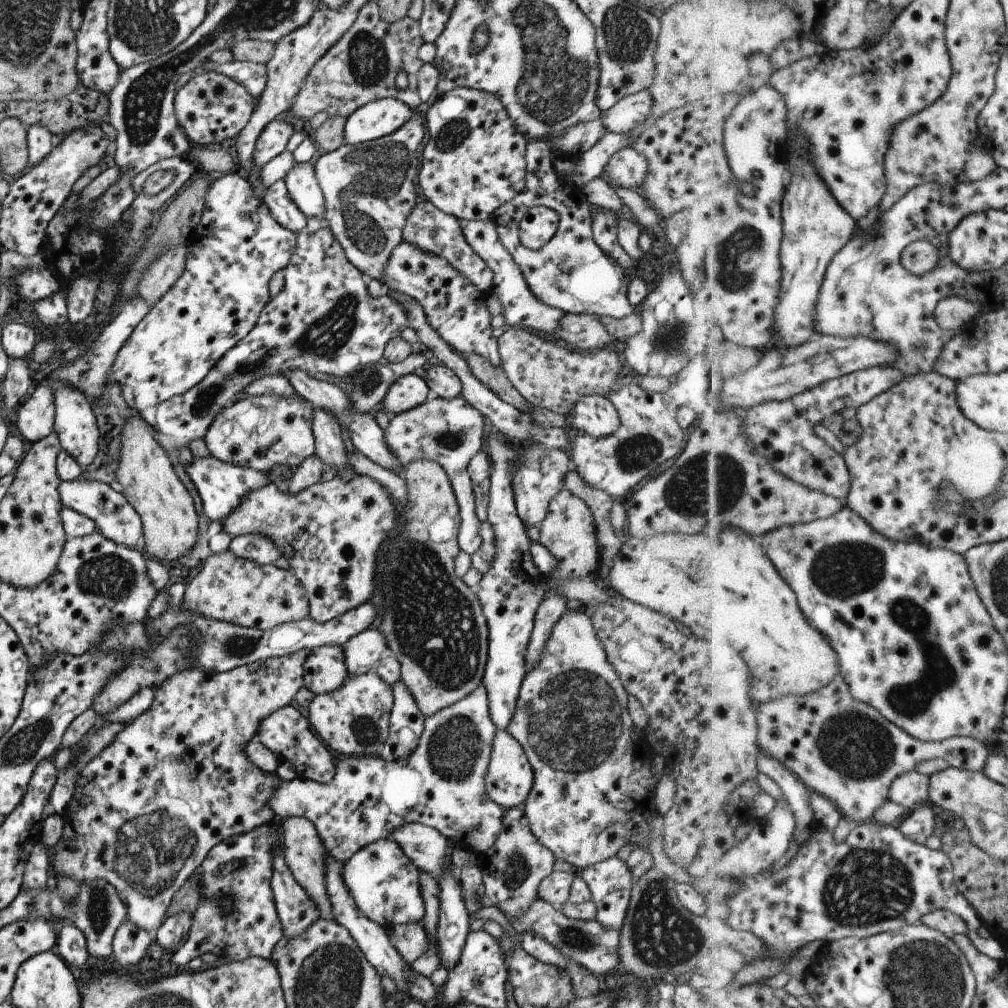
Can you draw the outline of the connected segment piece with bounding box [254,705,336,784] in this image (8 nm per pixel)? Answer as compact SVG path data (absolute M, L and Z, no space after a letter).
M288 705L286 708L276 710L274 714L266 716L260 722L258 734L254 739L260 740L268 750L272 750L278 756L278 762L290 762L299 779L328 784L328 782L332 782L332 778L336 774L336 764L334 764L330 749L310 728L309 720L296 708Z

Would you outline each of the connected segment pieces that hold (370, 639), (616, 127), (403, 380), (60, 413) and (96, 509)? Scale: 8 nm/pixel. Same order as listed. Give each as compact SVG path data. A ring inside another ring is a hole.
M367 628L364 632L350 638L344 646L341 646L346 660L346 668L349 675L361 675L368 671L374 671L375 666L382 660L382 657L388 650L388 642L386 636L380 630Z
M648 90L626 95L612 108L602 111L600 120L608 133L628 134L650 116L653 102Z
M415 373L402 375L388 389L382 400L382 410L389 416L406 412L426 402L428 394L428 385L420 376Z
M58 384L54 388L54 406L55 425L53 431L58 434L62 449L73 456L83 469L88 468L96 458L99 441L99 428L93 404L88 402L88 398L80 390L76 390L68 384Z
M88 479L61 481L58 486L61 503L90 518L97 524L97 530L116 544L134 548L143 535L140 515L126 500L126 497L113 490L109 484Z

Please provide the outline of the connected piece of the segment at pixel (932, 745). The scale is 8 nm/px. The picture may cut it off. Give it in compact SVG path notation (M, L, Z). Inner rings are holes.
M840 676L826 688L814 694L782 696L778 700L765 702L758 707L759 744L762 752L768 752L783 762L809 786L811 790L827 796L835 802L841 812L858 823L872 822L880 808L891 800L895 781L904 774L916 771L924 761L944 758L952 767L986 772L990 760L990 746L974 737L955 736L947 741L922 741L891 719L886 718L875 706L851 693L849 684Z

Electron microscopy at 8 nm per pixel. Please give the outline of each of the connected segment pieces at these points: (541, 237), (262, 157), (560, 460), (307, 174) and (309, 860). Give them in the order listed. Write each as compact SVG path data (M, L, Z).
M544 205L532 207L519 224L520 242L530 250L544 248L556 234L560 214Z
M274 119L270 122L256 141L256 150L254 150L254 156L252 156L254 166L262 168L265 164L268 164L269 160L284 152L288 140L295 132L294 128L293 122L286 119Z
M538 443L519 445L518 450L520 453L518 468L514 470L512 478L515 505L518 516L528 528L538 527L549 513L551 500L565 488L565 476L570 471L569 454L568 451L549 449Z
M311 162L296 164L284 178L286 188L292 202L306 215L309 220L318 218L322 226L327 226L324 216L325 200L318 184L315 167Z
M287 817L279 822L280 842L283 848L286 864L296 882L308 893L320 911L320 917L326 920L332 918L332 904L326 892L326 849L322 844L315 824L301 817Z

